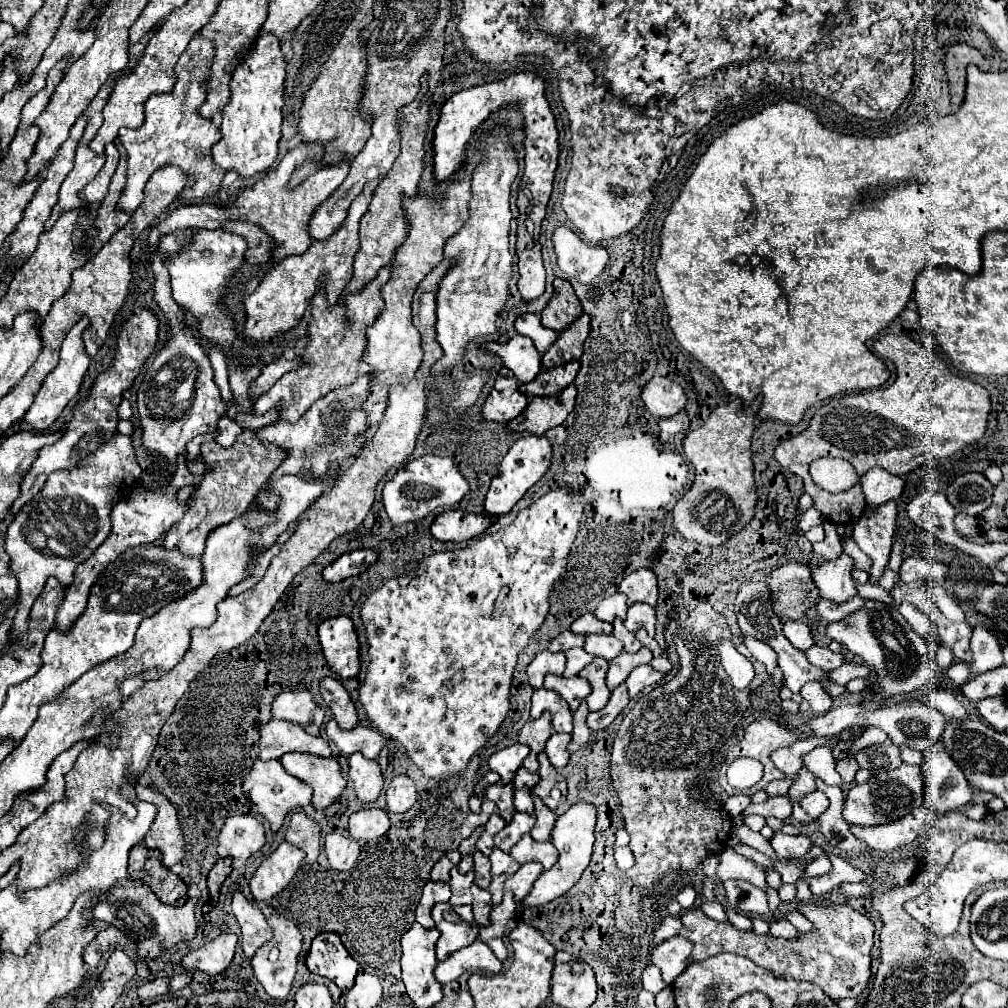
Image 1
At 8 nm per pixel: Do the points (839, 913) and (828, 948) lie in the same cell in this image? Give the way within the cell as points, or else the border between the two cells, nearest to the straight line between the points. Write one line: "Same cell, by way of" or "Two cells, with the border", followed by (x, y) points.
Same cell, by way of (828, 936)

